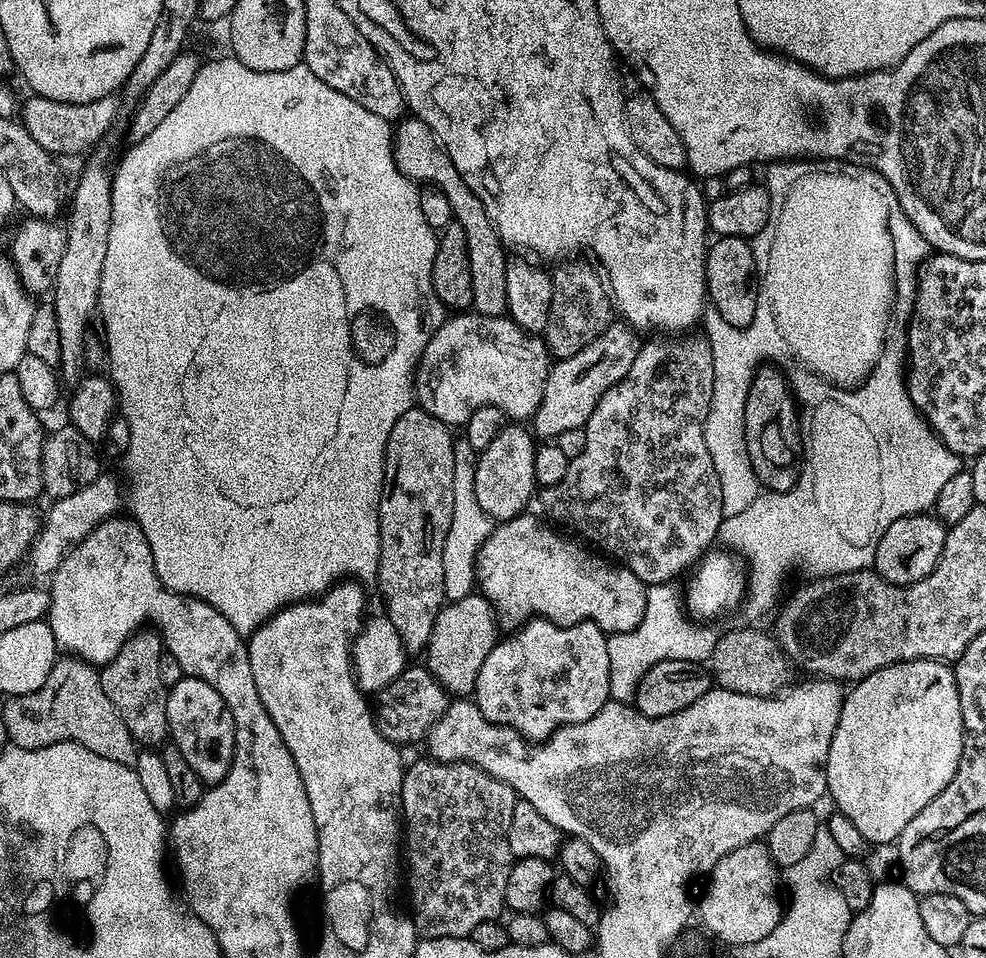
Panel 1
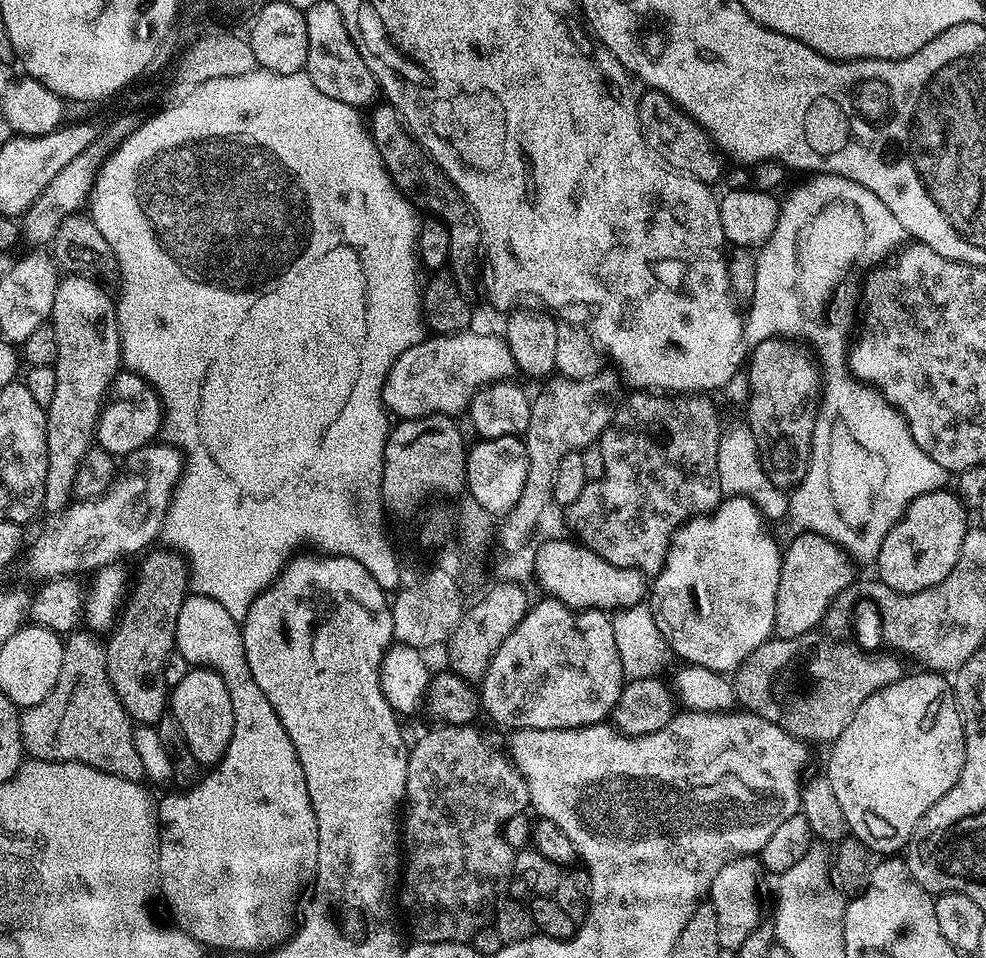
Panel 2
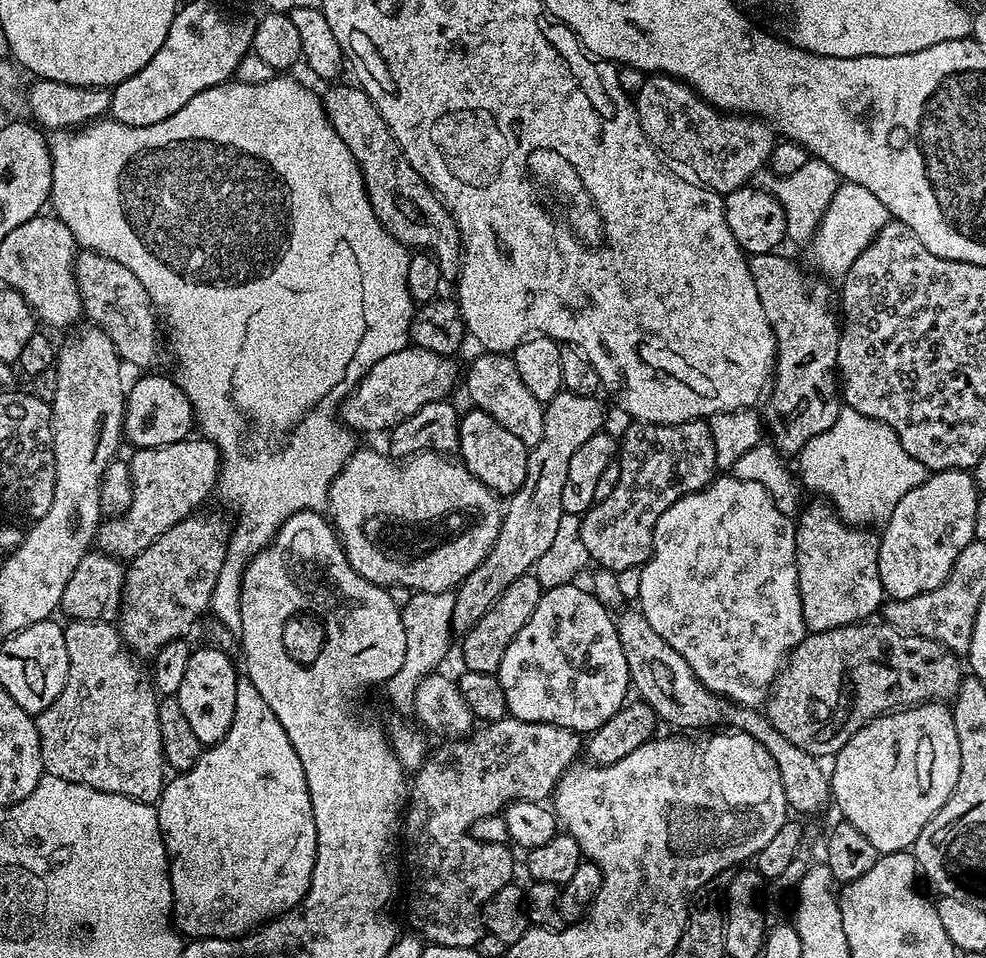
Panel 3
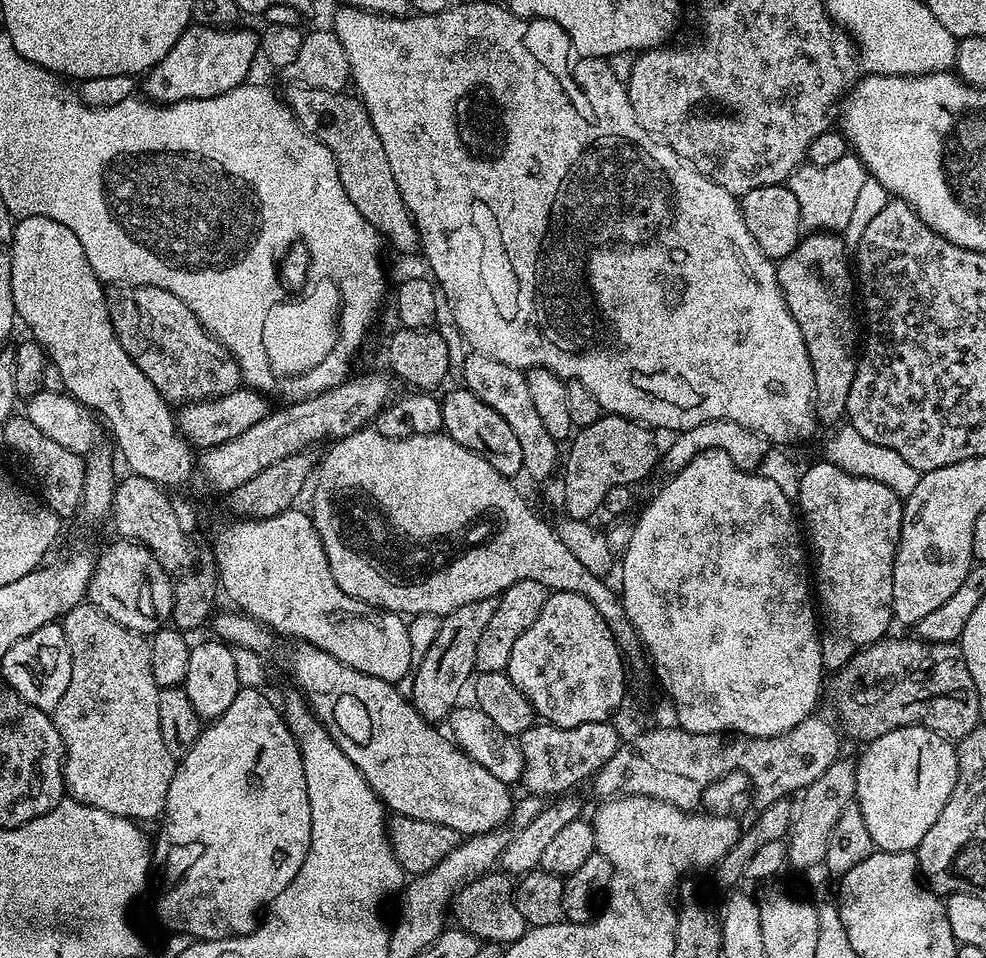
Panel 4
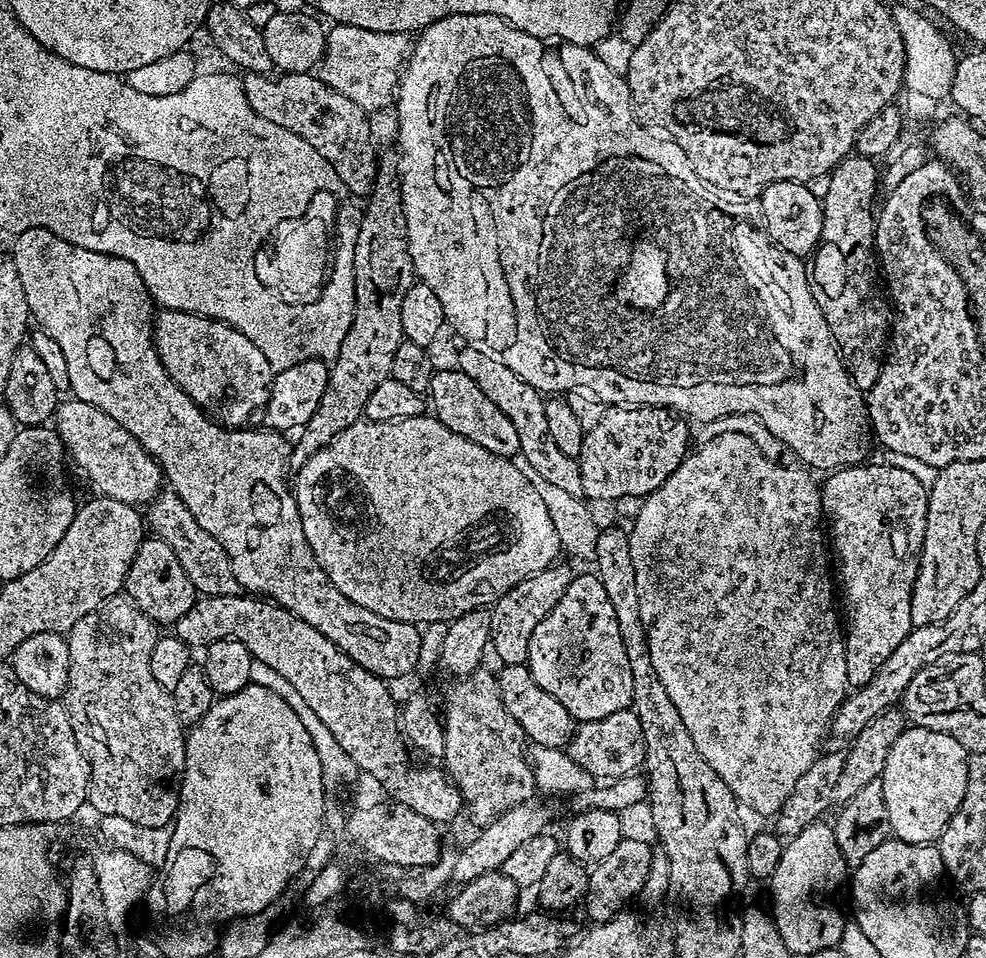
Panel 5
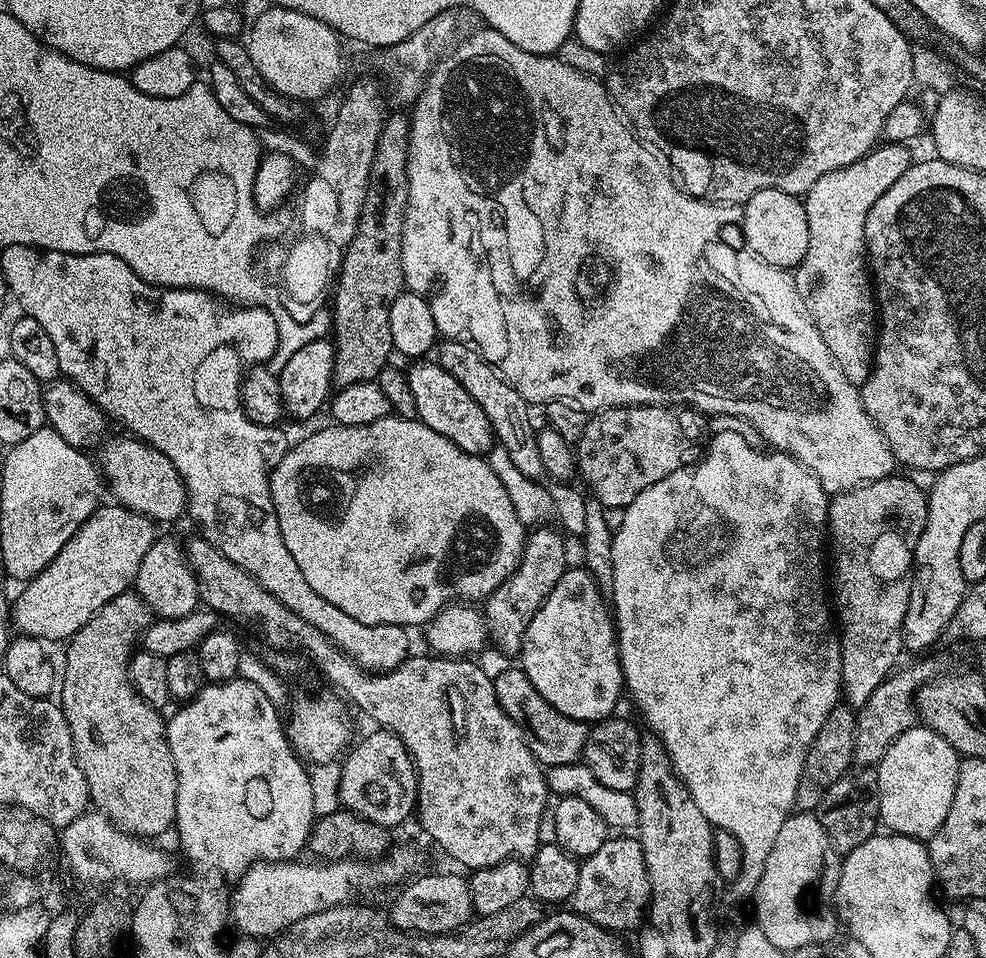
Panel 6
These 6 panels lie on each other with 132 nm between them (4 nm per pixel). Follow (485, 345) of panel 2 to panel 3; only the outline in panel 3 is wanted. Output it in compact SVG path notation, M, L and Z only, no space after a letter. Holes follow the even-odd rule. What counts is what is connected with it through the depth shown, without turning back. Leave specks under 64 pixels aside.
M415 346L389 354L382 362L374 362L356 389L344 399L338 409L339 419L356 434L364 431L387 433L410 418L410 414L422 410L422 406L451 397L456 384L456 362L453 357L439 356Z

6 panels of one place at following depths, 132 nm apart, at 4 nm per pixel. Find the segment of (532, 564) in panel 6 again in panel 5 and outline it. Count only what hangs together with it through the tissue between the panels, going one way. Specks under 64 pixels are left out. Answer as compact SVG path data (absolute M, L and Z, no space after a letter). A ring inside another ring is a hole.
M557 562L551 568L542 570L506 590L502 598L498 598L496 603L490 608L490 652L500 659L501 665L524 664L528 659L528 646L530 644L530 634L534 634L534 626L554 610L558 603L558 598L566 590L566 586L574 579L574 571L565 562Z

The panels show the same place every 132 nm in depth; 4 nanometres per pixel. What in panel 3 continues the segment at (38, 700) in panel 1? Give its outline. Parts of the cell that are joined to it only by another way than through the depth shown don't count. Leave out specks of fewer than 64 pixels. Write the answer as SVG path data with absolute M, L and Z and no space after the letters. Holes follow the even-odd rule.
M73 620L63 625L66 638L66 654L68 655L68 677L62 694L46 710L35 713L36 729L42 746L42 762L47 775L57 776L66 782L85 784L91 788L97 788L110 794L122 794L126 798L134 798L138 802L156 804L164 793L166 783L166 765L164 763L164 751L162 750L162 733L158 731L158 697L156 689L152 687L152 681L147 675L140 673L140 668L135 664L133 653L124 646L124 639L119 631L111 623L103 620Z

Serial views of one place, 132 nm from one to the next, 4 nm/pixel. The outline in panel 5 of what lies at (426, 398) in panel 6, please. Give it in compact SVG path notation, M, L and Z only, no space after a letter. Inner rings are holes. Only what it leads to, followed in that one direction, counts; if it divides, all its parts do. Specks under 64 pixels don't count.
M459 370L451 371L433 371L432 380L428 383L426 396L436 419L454 430L454 434L462 434L462 438L470 438L470 442L482 446L482 450L490 450L490 454L515 457L520 451L520 443L510 418L506 418L506 414L502 414L502 410L498 410L498 406L494 406L494 402L490 402L490 398L486 398L486 394L466 378L466 374Z

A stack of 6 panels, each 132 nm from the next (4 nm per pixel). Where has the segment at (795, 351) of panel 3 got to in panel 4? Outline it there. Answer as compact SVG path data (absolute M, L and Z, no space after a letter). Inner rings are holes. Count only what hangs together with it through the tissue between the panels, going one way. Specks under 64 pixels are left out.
M808 234L801 239L796 245L796 249L788 256L776 264L776 277L780 283L780 289L784 295L786 306L790 310L790 314L794 318L794 322L798 322L798 326L802 330L802 338L806 342L806 350L810 356L812 370L814 372L814 407L819 423L835 425L836 419L843 417L848 411L848 395L850 394L850 386L854 382L854 374L856 373L856 361L858 359L858 332L856 336L856 320L858 324L858 316L852 313L852 296L854 300L854 280L850 275L850 268L842 268L841 264L836 264L836 272L832 272L830 268L830 258L828 252L846 252L846 245L839 235L836 234ZM818 264L820 264L820 282L810 274L810 272L818 272Z

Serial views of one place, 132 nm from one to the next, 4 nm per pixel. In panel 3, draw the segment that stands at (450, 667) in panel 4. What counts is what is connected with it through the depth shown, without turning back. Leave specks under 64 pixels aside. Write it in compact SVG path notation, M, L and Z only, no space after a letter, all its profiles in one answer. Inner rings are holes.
M561 391L553 400L544 405L542 422L542 442L528 453L526 482L514 493L506 504L504 521L498 530L498 538L486 554L486 558L460 584L454 592L454 612L452 631L456 634L468 632L490 606L520 576L533 571L542 554L550 549L558 522L561 521L562 490L566 483L566 473L570 458L578 446L594 438L605 427L604 408L596 396L582 396L573 392Z

